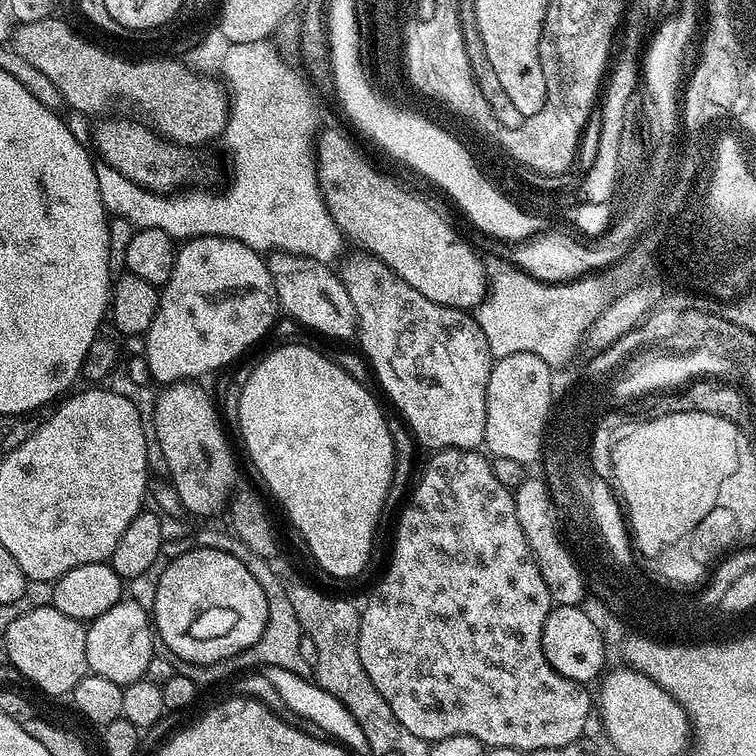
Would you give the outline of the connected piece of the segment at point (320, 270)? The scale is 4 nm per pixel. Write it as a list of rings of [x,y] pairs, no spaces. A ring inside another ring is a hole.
[[[272,252],[266,263],[270,270],[270,278],[274,282],[279,307],[283,311],[285,308],[298,323],[305,324],[306,327],[313,328],[324,336],[333,336],[336,340],[357,335],[354,302],[350,302],[350,294],[343,279],[337,273],[335,276],[329,265],[289,252]]]

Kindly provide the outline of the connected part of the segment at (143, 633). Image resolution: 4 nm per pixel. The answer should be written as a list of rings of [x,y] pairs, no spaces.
[[[121,599],[106,614],[91,621],[86,628],[86,662],[88,672],[110,678],[110,682],[132,684],[135,680],[145,679],[148,664],[154,655],[154,624],[150,612],[136,600]]]

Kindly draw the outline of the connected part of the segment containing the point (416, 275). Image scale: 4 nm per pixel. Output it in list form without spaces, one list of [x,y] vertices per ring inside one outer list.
[[[323,132],[314,140],[316,177],[320,183],[320,193],[324,195],[326,206],[341,233],[351,243],[353,240],[354,243],[361,244],[365,253],[376,256],[390,266],[408,285],[434,303],[465,310],[479,307],[487,292],[488,273],[484,270],[483,259],[471,245],[466,240],[464,243],[463,238],[426,201],[399,188],[390,177],[375,172],[350,145],[340,144],[344,140],[342,133]]]

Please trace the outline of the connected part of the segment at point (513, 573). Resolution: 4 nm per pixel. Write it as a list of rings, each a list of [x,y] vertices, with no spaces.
[[[445,448],[437,451],[436,456],[428,464],[428,469],[424,472],[424,477],[411,489],[410,499],[403,505],[402,511],[398,517],[398,523],[395,525],[396,532],[396,549],[392,552],[392,561],[388,564],[388,569],[384,572],[384,577],[380,580],[380,585],[372,592],[372,597],[368,600],[368,605],[363,605],[360,613],[360,637],[358,638],[358,654],[362,658],[362,666],[366,670],[366,674],[370,674],[370,682],[374,682],[374,687],[378,689],[378,694],[382,694],[382,698],[386,698],[386,702],[390,706],[390,710],[394,710],[398,722],[402,722],[402,726],[406,726],[406,730],[410,730],[410,734],[418,734],[418,738],[435,742],[442,738],[450,738],[458,734],[466,734],[478,738],[481,744],[488,748],[517,748],[521,754],[531,754],[539,748],[549,748],[550,746],[566,746],[567,744],[575,744],[581,739],[580,735],[585,735],[588,727],[588,721],[594,712],[594,700],[590,695],[588,697],[588,688],[585,685],[576,683],[575,680],[566,678],[562,674],[558,674],[558,670],[554,670],[554,666],[550,666],[550,662],[544,653],[542,646],[542,634],[546,626],[546,618],[554,607],[552,603],[552,595],[550,590],[546,590],[546,582],[542,582],[542,574],[538,570],[538,562],[534,558],[534,554],[530,550],[530,546],[526,542],[526,534],[522,534],[522,526],[518,526],[518,514],[514,510],[514,502],[516,501],[513,489],[502,486],[502,482],[498,482],[498,478],[494,478],[494,470],[492,469],[492,461],[487,455],[479,456],[481,453],[476,450],[466,448]]]

